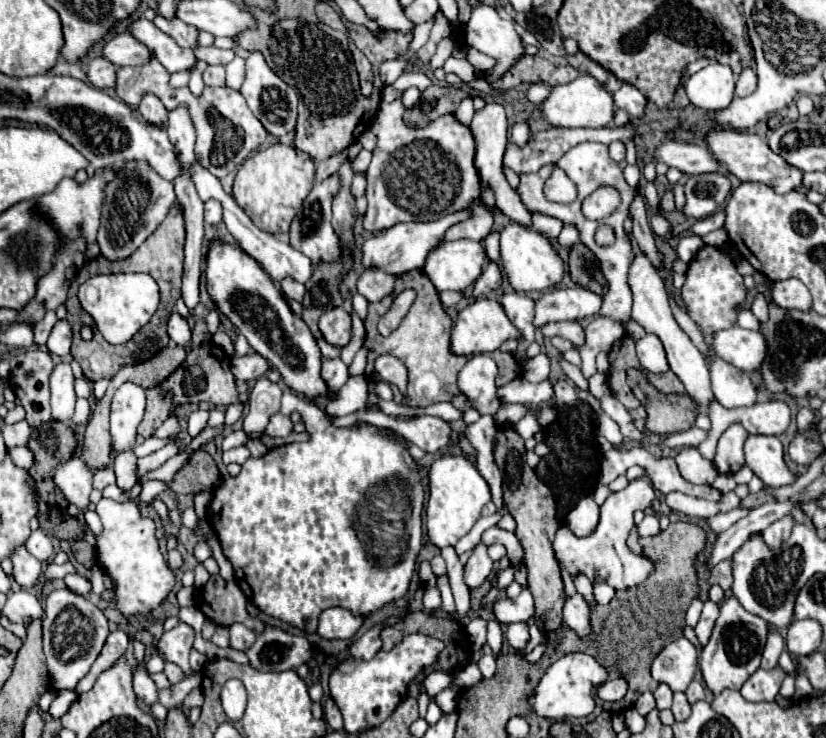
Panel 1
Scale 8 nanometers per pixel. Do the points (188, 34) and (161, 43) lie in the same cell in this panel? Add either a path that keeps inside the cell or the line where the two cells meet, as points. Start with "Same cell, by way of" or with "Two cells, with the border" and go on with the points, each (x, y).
Two cells, with the border (154, 23), (162, 32), (172, 36), (180, 46), (193, 49)

